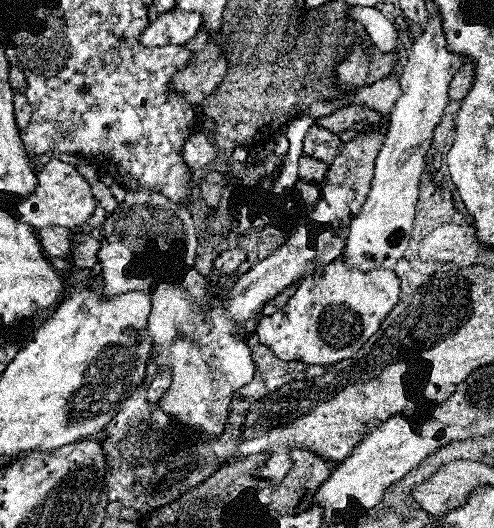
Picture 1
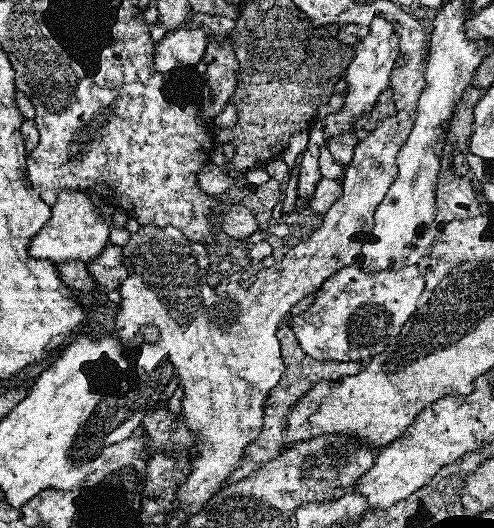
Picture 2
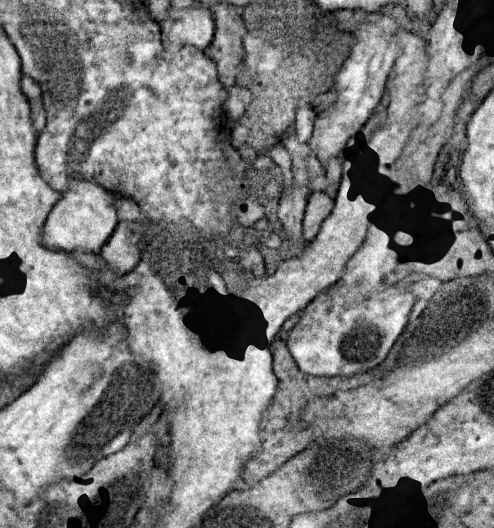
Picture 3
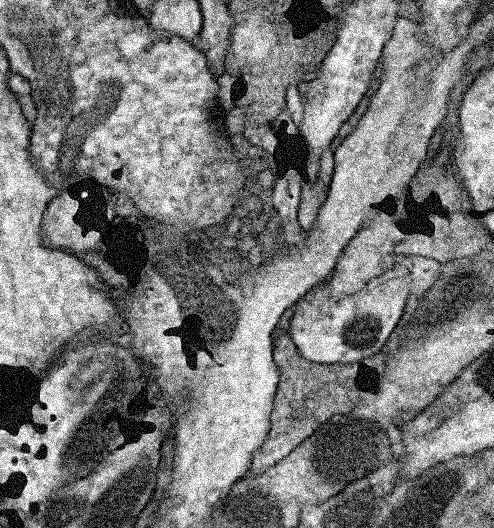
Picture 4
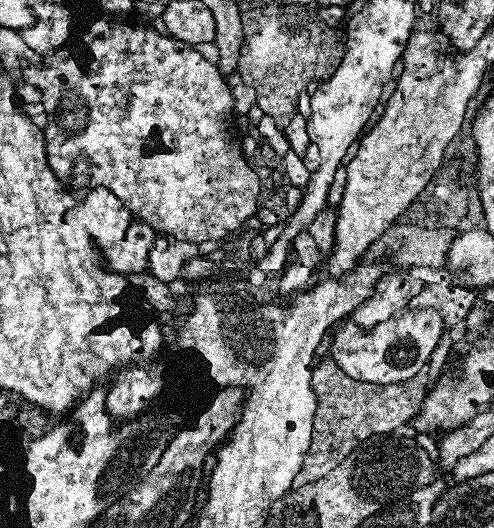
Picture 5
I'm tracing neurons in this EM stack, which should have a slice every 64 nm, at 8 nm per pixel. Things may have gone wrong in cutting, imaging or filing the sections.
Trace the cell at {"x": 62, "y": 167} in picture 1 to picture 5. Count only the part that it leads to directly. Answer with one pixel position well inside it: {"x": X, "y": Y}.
{"x": 96, "y": 226}

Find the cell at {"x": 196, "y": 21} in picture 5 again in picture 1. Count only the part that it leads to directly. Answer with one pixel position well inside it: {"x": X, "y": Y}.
{"x": 177, "y": 27}

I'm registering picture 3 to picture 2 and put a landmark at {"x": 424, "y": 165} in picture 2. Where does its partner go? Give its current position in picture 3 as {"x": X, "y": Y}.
{"x": 417, "y": 178}

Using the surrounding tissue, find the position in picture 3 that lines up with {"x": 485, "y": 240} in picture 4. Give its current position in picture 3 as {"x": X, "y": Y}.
{"x": 488, "y": 261}

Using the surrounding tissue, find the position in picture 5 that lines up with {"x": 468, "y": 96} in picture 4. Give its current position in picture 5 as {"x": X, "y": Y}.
{"x": 481, "y": 108}

